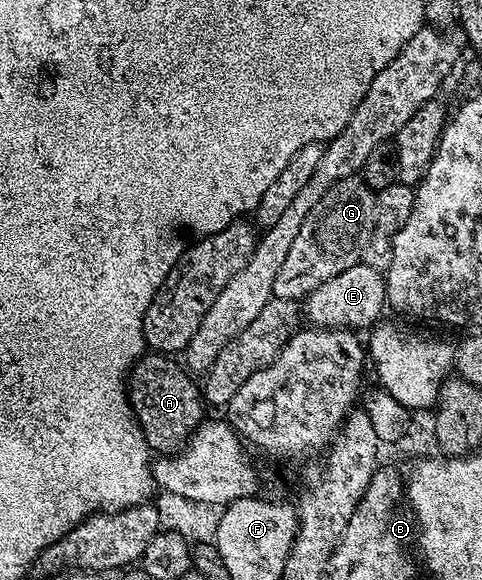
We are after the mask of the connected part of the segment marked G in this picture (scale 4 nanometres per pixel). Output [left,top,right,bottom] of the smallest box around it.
[273,183,376,299]

